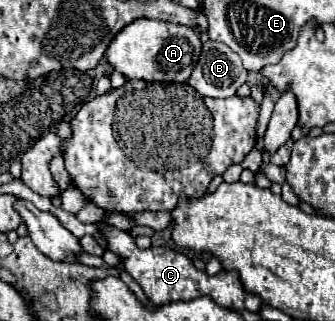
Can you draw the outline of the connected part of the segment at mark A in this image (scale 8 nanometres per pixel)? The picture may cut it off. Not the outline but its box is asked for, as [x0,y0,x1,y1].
[105,18,201,82]

